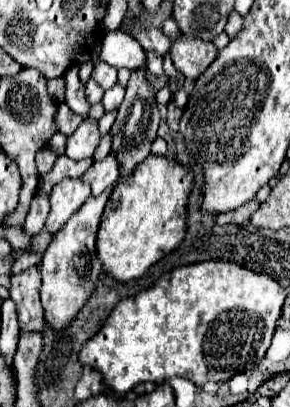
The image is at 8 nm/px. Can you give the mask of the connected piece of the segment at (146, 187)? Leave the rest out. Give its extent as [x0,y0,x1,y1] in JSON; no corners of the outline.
[96,155,192,281]

